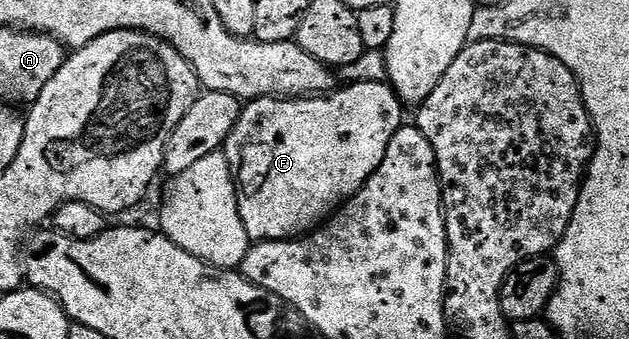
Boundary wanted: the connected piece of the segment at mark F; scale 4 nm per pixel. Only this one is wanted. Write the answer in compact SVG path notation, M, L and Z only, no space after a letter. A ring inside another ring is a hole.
M354 83L344 84L336 88L335 92L317 97L258 97L255 101L248 101L243 105L243 114L237 121L237 127L229 135L225 146L227 162L232 170L237 171L237 188L239 191L239 214L241 223L245 223L245 231L252 242L261 241L290 241L298 239L320 228L347 200L360 193L365 182L381 167L385 155L389 151L389 143L393 135L405 124L403 118L405 106L395 94L395 90L387 83Z

